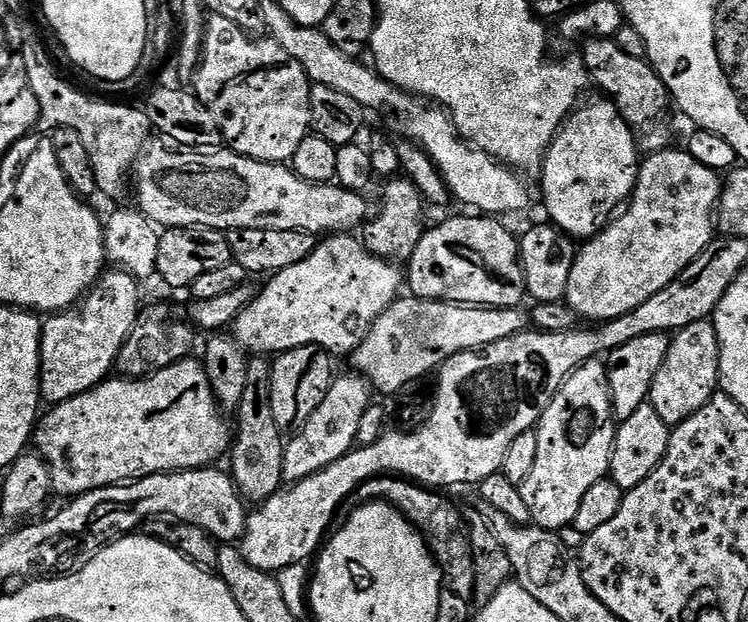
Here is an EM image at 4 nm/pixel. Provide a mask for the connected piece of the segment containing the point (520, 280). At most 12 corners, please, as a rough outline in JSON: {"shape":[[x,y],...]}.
{"shape":[[499,219],[429,227],[406,264],[418,300],[515,308],[520,241]]}

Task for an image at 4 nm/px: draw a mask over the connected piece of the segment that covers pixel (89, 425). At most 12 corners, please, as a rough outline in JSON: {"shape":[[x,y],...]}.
{"shape":[[195,358],[39,421],[64,498],[207,468],[230,424]]}

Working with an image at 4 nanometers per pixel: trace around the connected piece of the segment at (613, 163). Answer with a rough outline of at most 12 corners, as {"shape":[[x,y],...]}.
{"shape":[[611,100],[573,111],[542,161],[547,219],[591,238],[642,156]]}

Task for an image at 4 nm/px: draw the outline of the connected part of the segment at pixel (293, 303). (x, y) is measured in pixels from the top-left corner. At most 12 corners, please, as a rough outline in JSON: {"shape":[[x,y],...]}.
{"shape":[[332,234],[240,312],[248,354],[355,353],[397,265]]}

